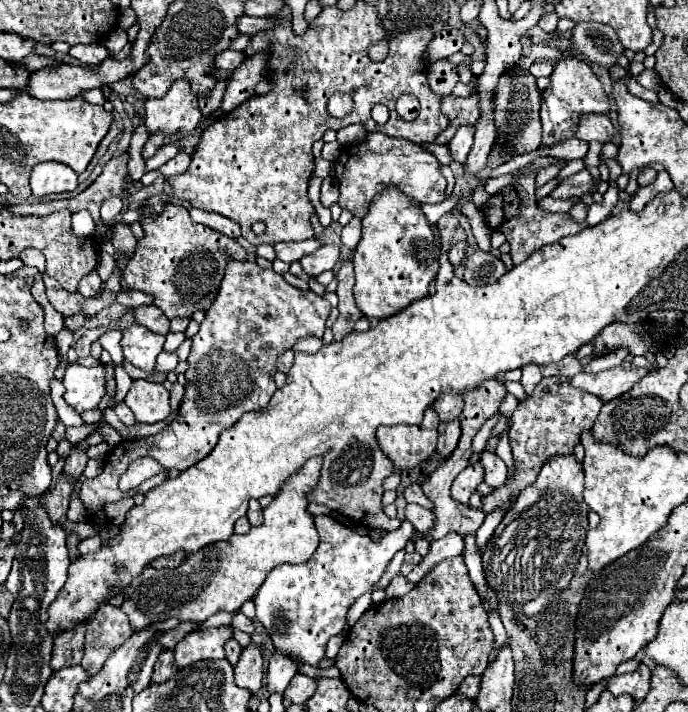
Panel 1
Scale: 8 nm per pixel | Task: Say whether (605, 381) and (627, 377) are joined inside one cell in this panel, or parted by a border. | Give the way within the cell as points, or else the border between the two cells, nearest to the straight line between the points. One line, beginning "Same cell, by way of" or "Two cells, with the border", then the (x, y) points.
Same cell, by way of (615, 379)

